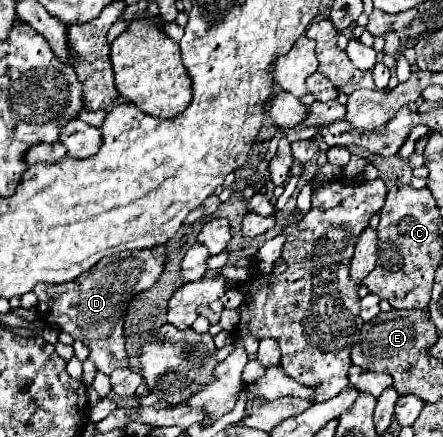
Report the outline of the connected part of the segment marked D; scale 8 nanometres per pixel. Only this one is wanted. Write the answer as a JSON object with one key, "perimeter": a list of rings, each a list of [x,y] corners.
{"perimeter":[[[166,246],[138,252],[120,252],[118,256],[100,260],[98,268],[92,268],[86,272],[86,276],[72,280],[72,284],[36,284],[36,312],[54,328],[68,332],[74,340],[86,342],[90,346],[90,360],[98,372],[112,374],[114,370],[128,366],[124,340],[124,316],[128,302],[158,282],[158,276],[164,272],[164,264]]]}

